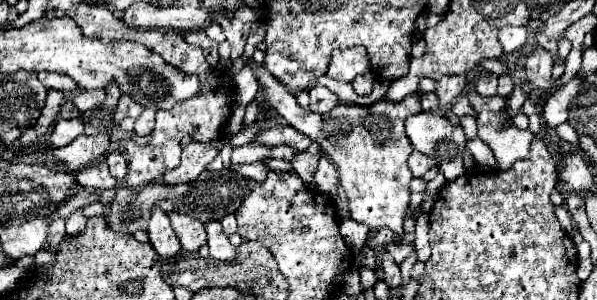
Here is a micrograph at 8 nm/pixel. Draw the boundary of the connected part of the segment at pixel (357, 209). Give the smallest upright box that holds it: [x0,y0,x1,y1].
[250,61,422,235]

